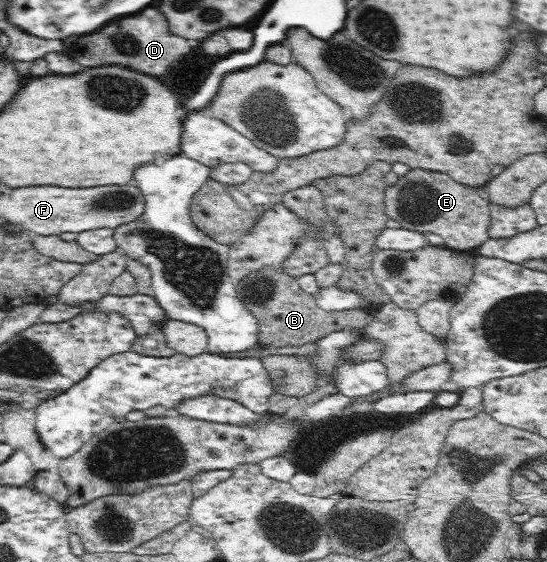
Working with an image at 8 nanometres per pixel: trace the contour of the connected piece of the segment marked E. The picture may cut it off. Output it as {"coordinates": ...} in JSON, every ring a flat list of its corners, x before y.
{"coordinates":[[411,169,382,194,384,217,397,220,407,230,439,234,444,240,444,248,474,252,487,239,484,230,488,225,490,202,489,194,483,187,465,186,445,173]]}

